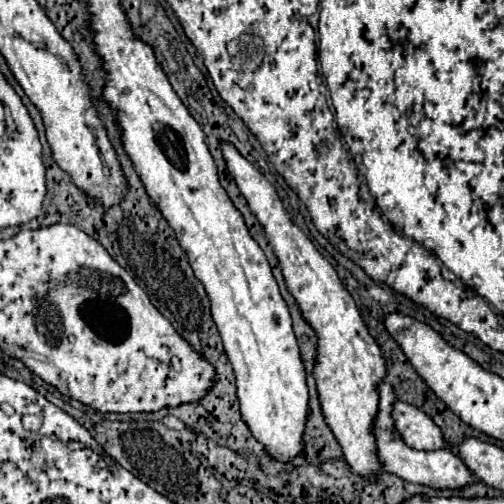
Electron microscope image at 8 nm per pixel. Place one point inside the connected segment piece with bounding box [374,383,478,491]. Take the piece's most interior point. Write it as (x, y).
(442, 469)

